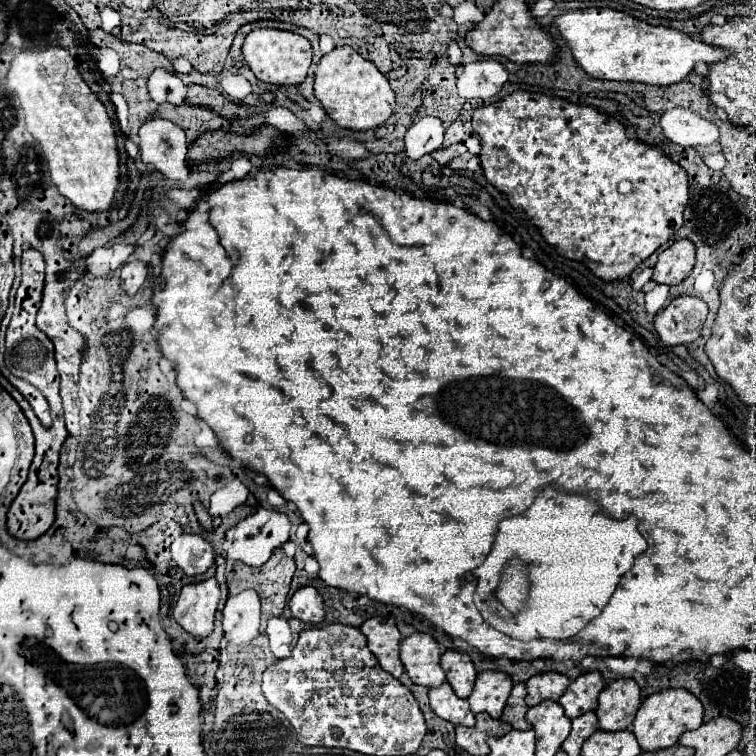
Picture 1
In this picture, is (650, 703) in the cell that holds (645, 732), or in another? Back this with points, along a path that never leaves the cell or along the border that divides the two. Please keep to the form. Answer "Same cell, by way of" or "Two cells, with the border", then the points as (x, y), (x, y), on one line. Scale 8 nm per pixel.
Same cell, by way of (645, 718)

